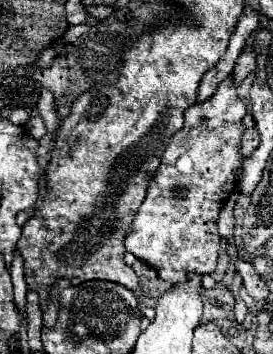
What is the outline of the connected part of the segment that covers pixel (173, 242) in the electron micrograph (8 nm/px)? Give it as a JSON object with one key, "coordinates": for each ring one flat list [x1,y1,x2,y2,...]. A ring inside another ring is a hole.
{"coordinates":[[228,77,220,83,218,91,208,101,196,103,184,113,184,127,176,135,172,135,162,155,162,163,148,185,146,199,140,205,138,215,130,227,130,235,126,237,126,251,152,265,162,281,184,283,188,275,212,273,216,269,220,251,220,235,216,221,224,203,236,189,236,171,242,161,242,119,246,115,246,107,238,99,234,85,236,83,232,81,232,77]]}

